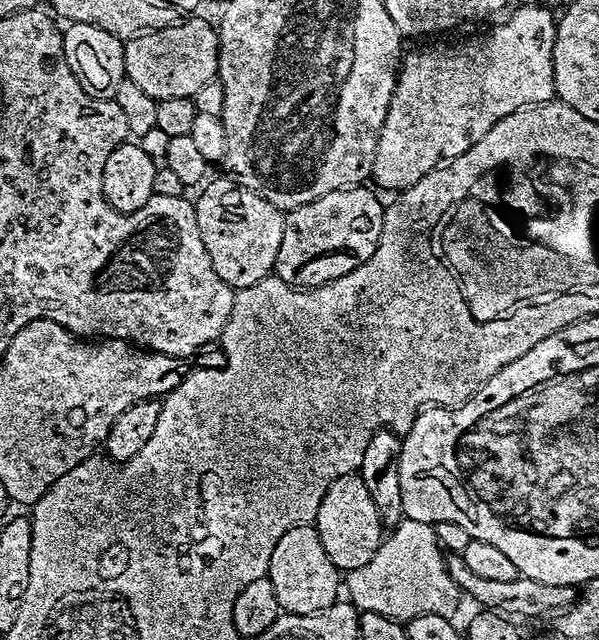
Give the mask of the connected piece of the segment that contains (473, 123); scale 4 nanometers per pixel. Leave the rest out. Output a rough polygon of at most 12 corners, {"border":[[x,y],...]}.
{"border":[[557,23],[405,51],[375,187],[396,194],[553,99]]}

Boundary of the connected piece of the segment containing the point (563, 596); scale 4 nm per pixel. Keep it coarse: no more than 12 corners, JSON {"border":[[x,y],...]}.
{"border":[[447,557],[450,578],[484,610],[516,616],[559,614],[578,595],[570,584],[507,582]]}

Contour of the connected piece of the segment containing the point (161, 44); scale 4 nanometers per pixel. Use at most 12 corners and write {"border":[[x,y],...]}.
{"border":[[208,20],[145,30],[124,74],[157,102],[195,97],[220,70]]}

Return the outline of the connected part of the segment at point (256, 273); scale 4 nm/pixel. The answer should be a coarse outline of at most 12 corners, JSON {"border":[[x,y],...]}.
{"border":[[235,179],[194,203],[214,274],[233,290],[266,278],[285,213]]}

